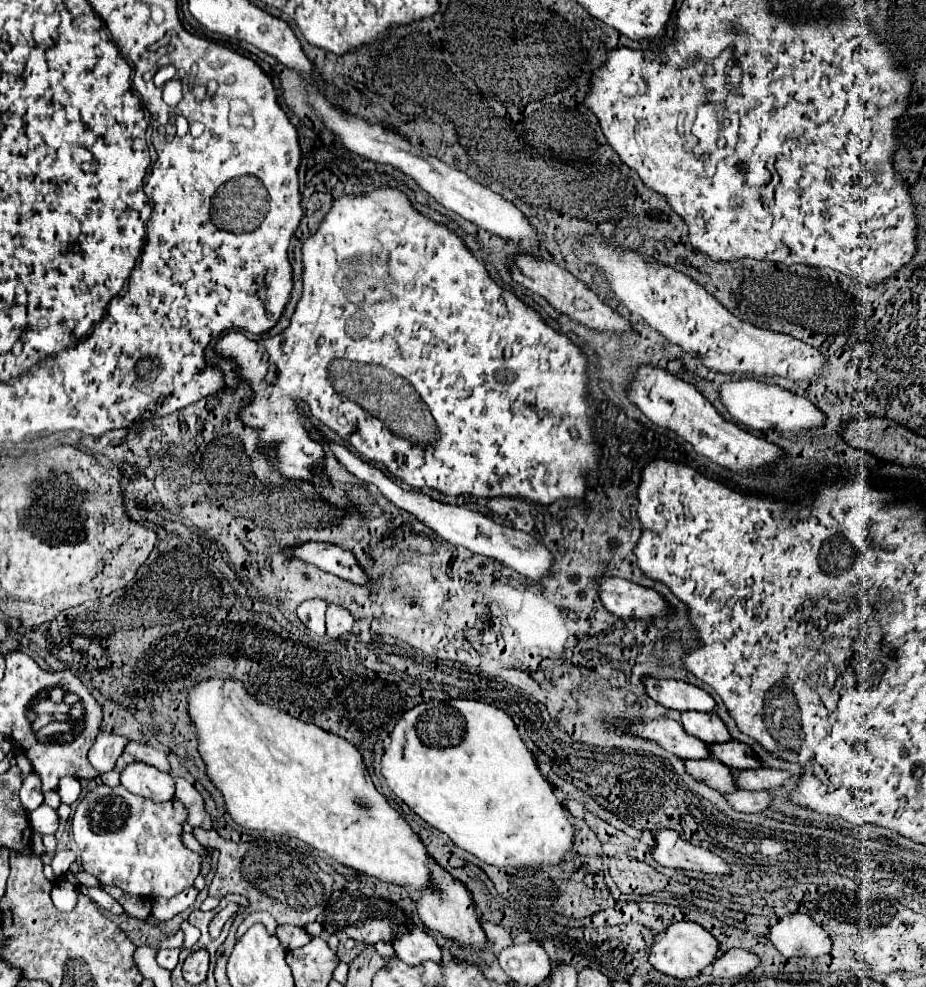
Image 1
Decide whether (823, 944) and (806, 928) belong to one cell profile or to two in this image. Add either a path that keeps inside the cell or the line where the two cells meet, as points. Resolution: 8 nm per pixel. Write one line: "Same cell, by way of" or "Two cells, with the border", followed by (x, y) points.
Same cell, by way of (811, 938)

